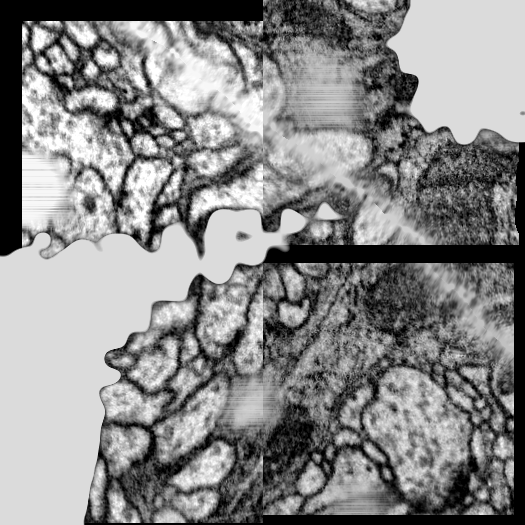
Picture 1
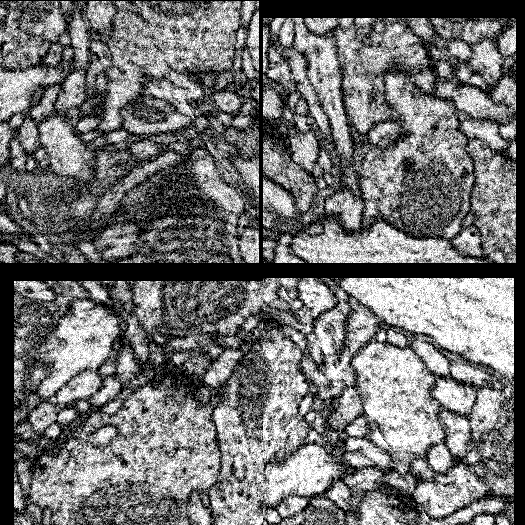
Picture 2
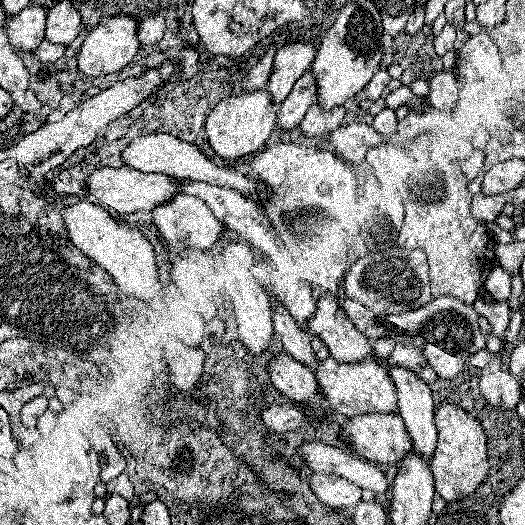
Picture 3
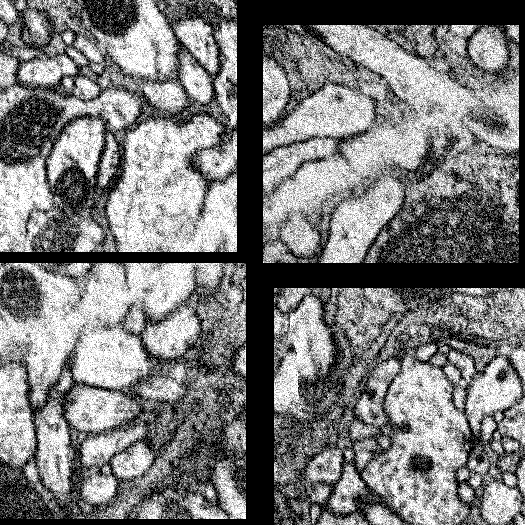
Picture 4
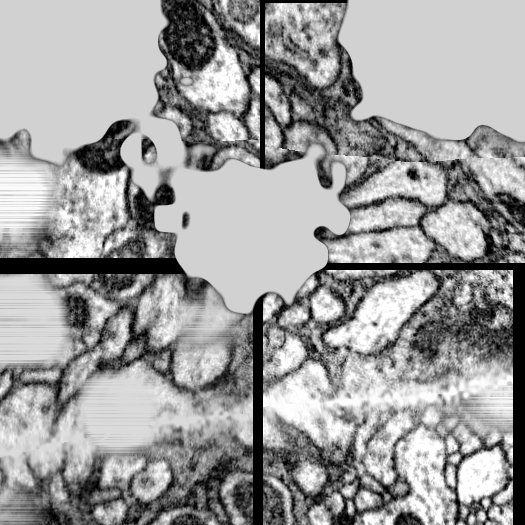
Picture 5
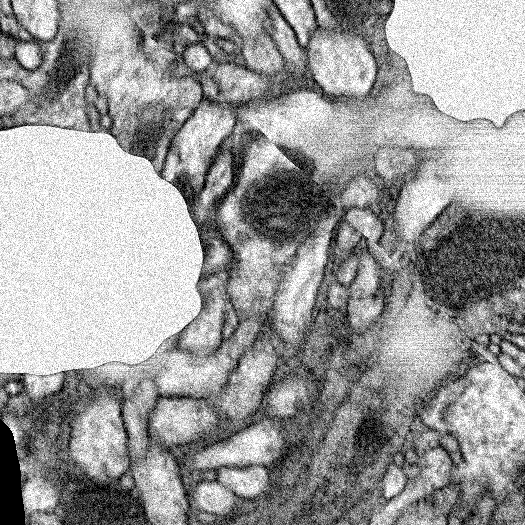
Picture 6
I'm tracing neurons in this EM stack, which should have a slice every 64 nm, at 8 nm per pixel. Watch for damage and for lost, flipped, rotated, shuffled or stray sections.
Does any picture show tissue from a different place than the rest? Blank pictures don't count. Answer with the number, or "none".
2

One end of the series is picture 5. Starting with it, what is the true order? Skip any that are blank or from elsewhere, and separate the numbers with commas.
5, 4, 3, 6, 1

